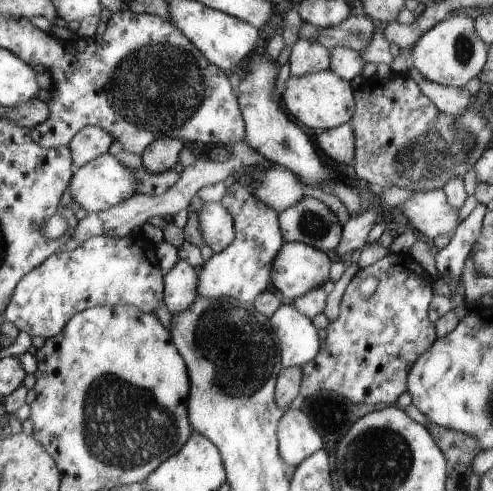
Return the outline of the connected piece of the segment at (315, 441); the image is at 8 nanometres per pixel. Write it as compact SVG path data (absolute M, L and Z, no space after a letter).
M288 409L278 426L279 453L288 466L298 466L312 453L323 449L324 442L310 419L300 409Z

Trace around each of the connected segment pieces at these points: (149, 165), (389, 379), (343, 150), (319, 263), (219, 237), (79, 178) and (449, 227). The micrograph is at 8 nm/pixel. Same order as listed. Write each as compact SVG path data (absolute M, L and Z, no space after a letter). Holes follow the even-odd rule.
M162 137L155 139L140 155L140 163L151 173L174 169L178 164L178 154L185 144L178 139Z
M388 253L367 267L359 267L357 272L350 272L350 282L342 295L340 312L329 322L326 338L312 360L302 366L303 380L300 394L306 397L323 390L332 391L356 404L363 404L369 409L385 405L396 405L398 397L408 390L407 378L411 366L438 340L435 323L428 318L428 309L432 300L432 280L420 264L412 260L408 253ZM363 278L378 278L378 288L369 298L363 299L358 292L358 284Z
M350 123L318 132L316 142L319 150L338 164L352 164L355 158L354 127Z
M287 243L279 250L279 254L275 258L271 284L284 298L295 300L309 290L322 287L322 284L328 280L328 270L330 270L328 254L302 243Z
M203 201L204 206L197 211L204 245L214 253L222 252L235 240L235 225L232 215L221 201Z
M106 153L99 156L76 171L71 182L73 201L88 213L97 213L111 209L123 200L130 198L138 188L136 169L126 166L114 155Z
M442 189L413 193L397 207L410 226L428 238L450 232L453 234L460 222L459 212L450 206Z

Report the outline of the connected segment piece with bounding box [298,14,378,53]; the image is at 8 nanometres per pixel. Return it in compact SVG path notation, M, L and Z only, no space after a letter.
M350 15L337 27L320 28L303 23L298 30L299 39L310 39L324 45L326 48L348 47L359 53L371 43L378 24L369 16Z

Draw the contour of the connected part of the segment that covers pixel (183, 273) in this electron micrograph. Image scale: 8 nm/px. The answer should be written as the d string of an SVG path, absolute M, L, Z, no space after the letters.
M178 259L177 263L164 276L164 304L169 312L181 313L197 297L198 273L188 262Z

